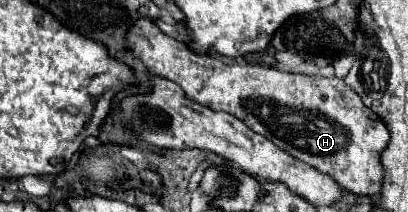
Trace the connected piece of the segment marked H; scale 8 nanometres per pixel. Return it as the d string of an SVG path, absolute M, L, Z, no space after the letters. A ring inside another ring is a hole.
M138 18L124 36L126 48L134 52L134 56L152 72L162 78L168 78L176 82L190 100L208 106L212 110L224 110L228 114L238 116L244 124L248 120L248 126L272 140L278 148L286 150L288 154L296 156L298 160L306 164L314 164L320 172L326 172L334 176L348 192L354 194L366 194L366 196L378 196L382 190L384 172L372 172L372 148L382 152L388 144L388 130L380 120L372 120L372 110L366 108L356 92L344 84L340 78L320 78L310 80L302 74L290 74L280 72L272 66L240 66L240 64L226 64L218 58L200 56L188 50L184 42L178 42L170 36L166 36L150 18Z

